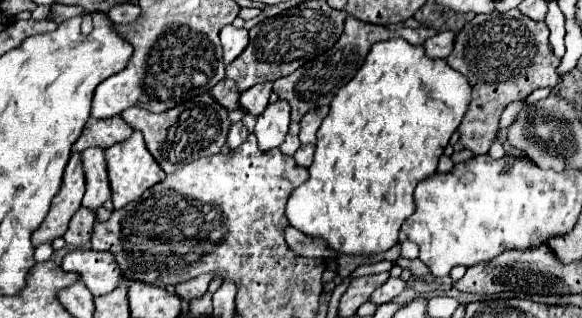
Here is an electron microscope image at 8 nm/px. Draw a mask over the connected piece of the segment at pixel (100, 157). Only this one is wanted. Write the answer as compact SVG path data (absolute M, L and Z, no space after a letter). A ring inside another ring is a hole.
M86 148L80 152L82 168L86 174L86 194L82 200L84 208L96 210L104 202L110 200L110 186L106 176L106 162L102 148Z

